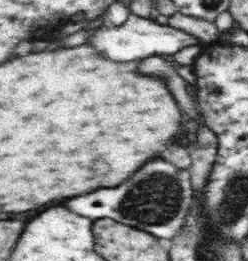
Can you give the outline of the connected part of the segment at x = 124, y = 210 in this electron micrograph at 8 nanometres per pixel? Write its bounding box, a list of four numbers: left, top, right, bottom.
[65,158,193,238]

